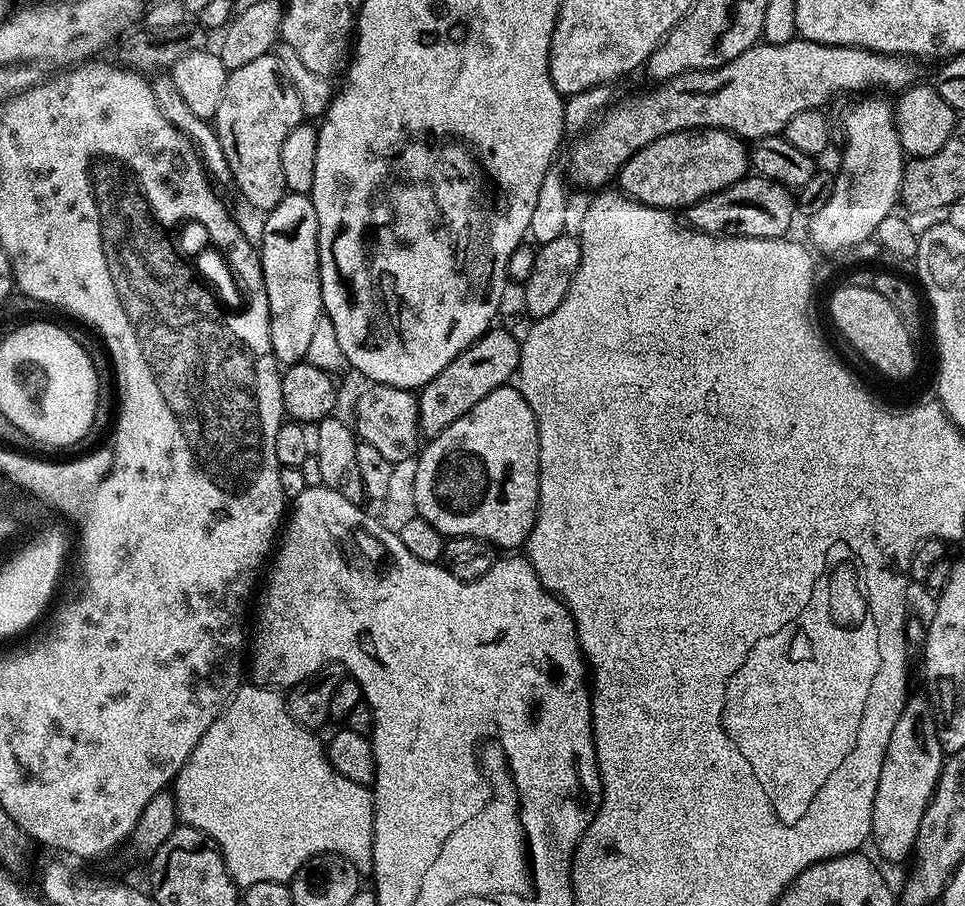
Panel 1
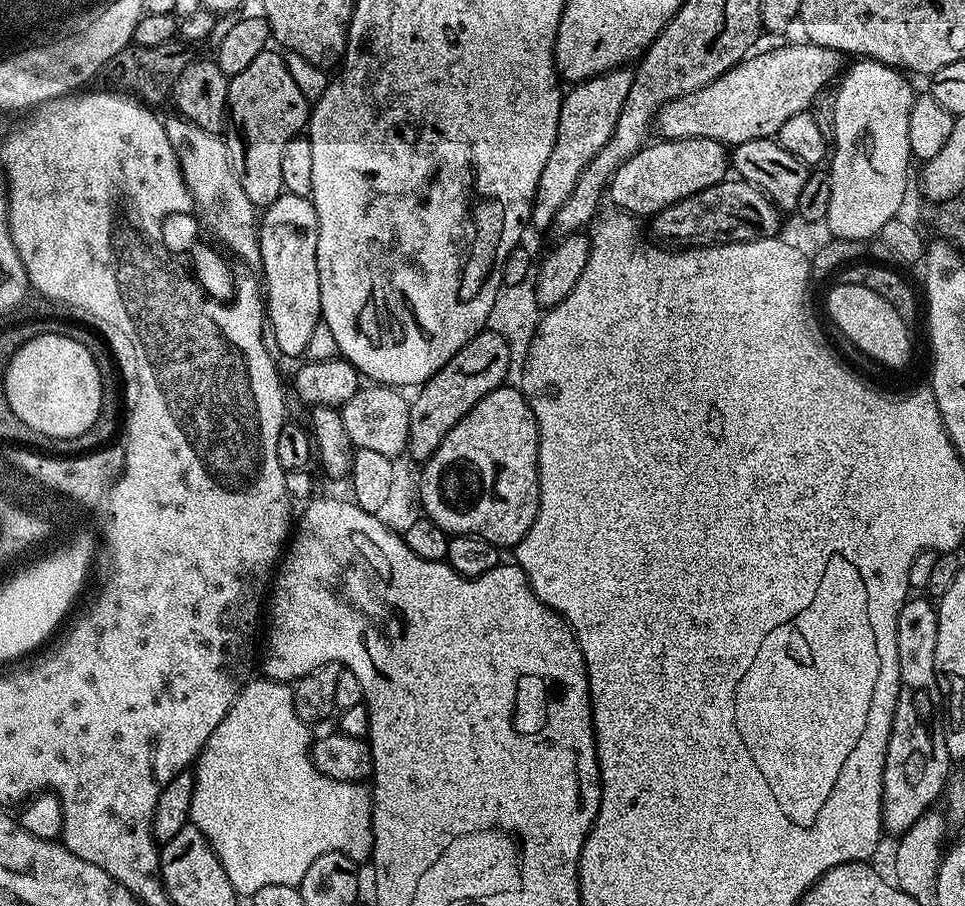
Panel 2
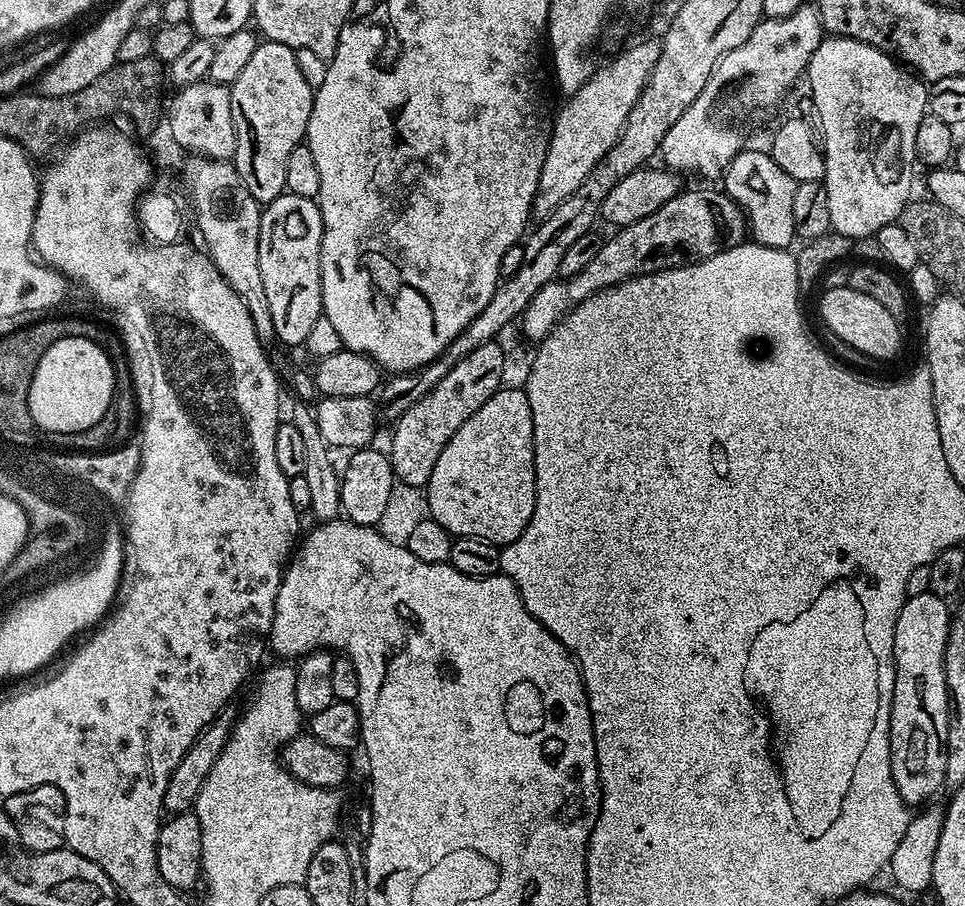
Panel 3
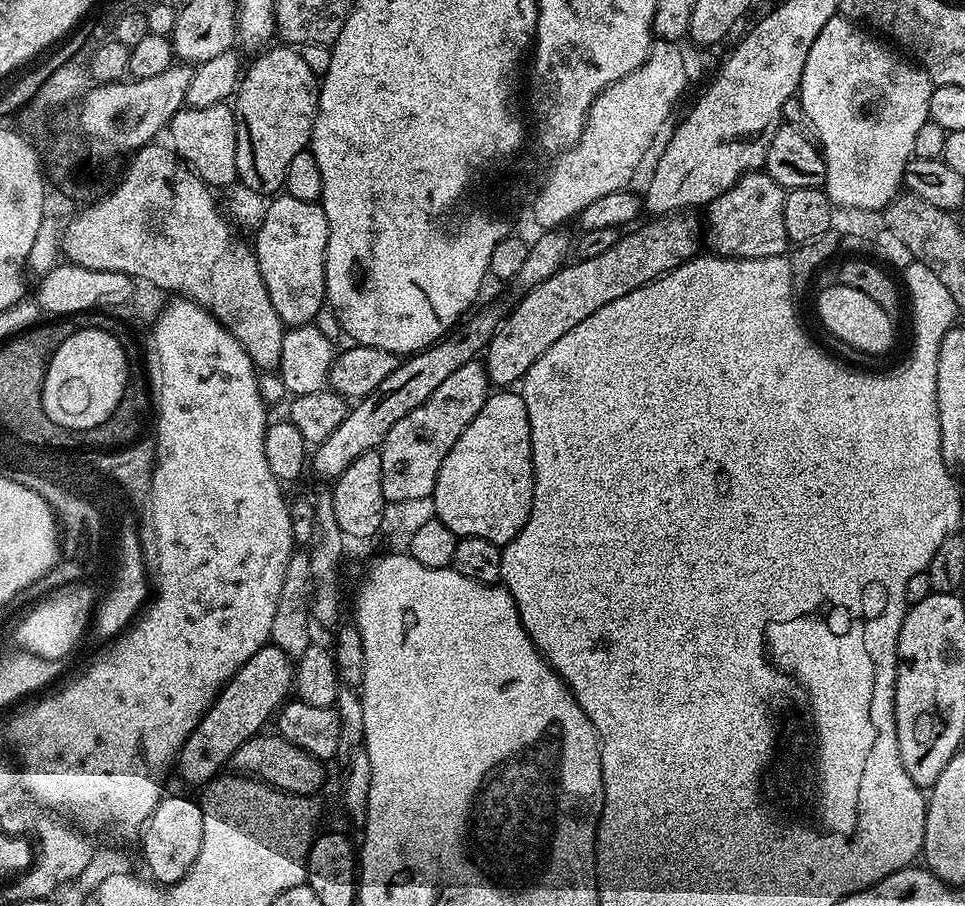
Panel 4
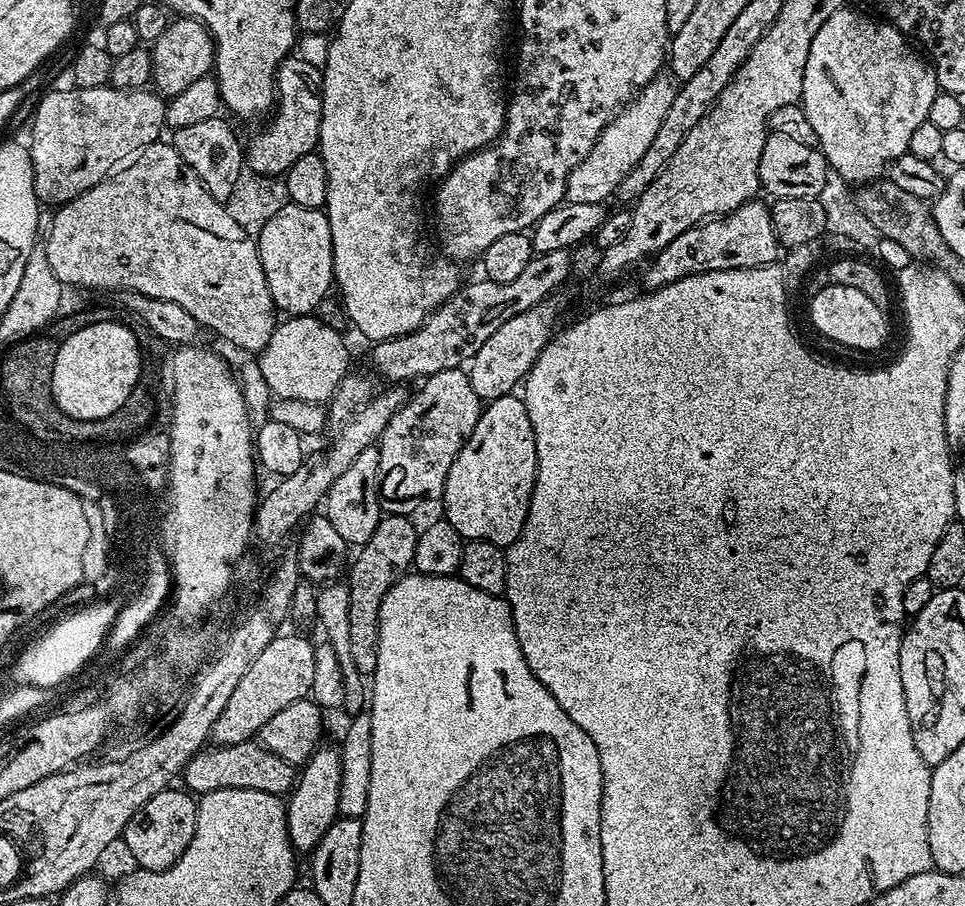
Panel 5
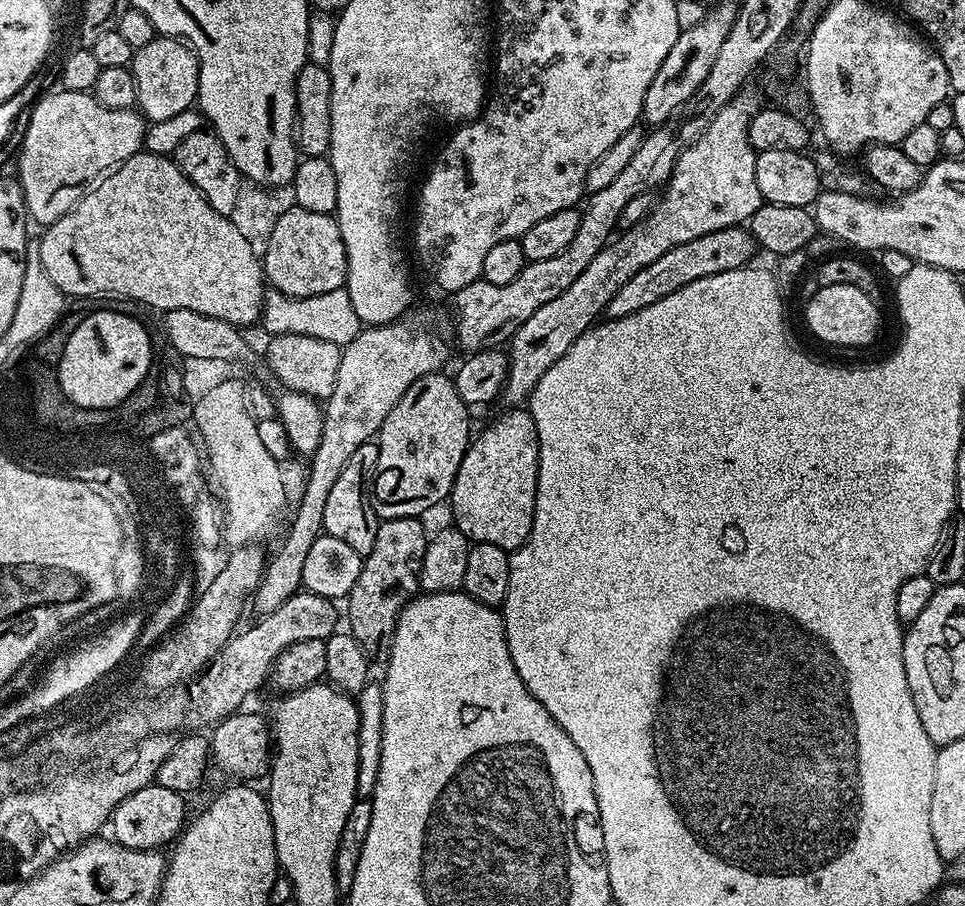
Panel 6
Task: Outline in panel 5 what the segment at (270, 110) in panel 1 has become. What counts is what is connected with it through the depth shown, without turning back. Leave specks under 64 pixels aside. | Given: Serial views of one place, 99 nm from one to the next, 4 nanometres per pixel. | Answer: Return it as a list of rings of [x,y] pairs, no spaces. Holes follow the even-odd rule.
[[[297,54],[289,55],[280,63],[276,71],[276,99],[272,121],[246,144],[247,167],[258,175],[283,177],[302,154],[317,151],[322,126],[322,94],[324,93],[324,73],[310,66]]]

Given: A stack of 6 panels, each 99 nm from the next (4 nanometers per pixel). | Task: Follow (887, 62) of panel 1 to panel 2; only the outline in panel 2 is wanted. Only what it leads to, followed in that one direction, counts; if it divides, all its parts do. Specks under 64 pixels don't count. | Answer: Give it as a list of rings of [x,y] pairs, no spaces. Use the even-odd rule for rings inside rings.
[[[801,42],[801,44],[788,44],[785,48],[772,48],[769,52],[759,52],[745,56],[740,63],[698,91],[665,104],[656,115],[655,131],[657,133],[660,131],[659,135],[665,140],[688,140],[692,136],[697,136],[716,140],[725,146],[767,140],[779,134],[782,126],[789,118],[794,118],[794,114],[809,111],[815,96],[825,91],[842,72],[841,53],[817,44]]]

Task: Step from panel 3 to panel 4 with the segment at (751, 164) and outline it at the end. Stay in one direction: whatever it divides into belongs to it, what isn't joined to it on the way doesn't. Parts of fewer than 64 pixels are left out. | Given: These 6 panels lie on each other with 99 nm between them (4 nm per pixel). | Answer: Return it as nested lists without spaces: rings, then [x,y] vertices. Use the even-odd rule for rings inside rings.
[[[757,170],[755,172],[747,172],[745,176],[741,176],[740,180],[730,188],[726,190],[726,194],[722,194],[720,197],[716,197],[710,204],[707,205],[706,211],[708,211],[708,226],[706,222],[706,234],[708,230],[708,236],[712,239],[711,251],[718,256],[728,256],[731,260],[757,260],[758,258],[774,258],[775,256],[784,256],[789,251],[790,241],[786,234],[786,218],[782,218],[782,206],[784,205],[784,193],[785,188],[778,182],[774,182],[774,178],[768,176],[767,171]]]

